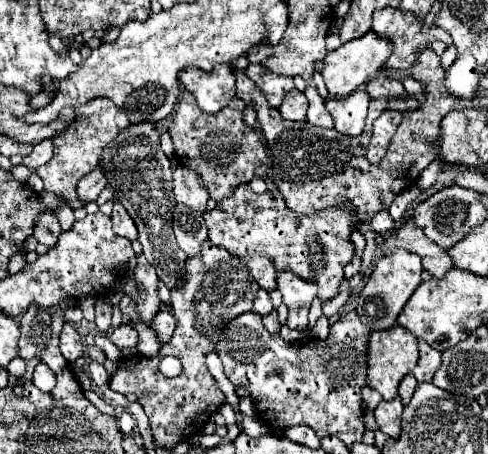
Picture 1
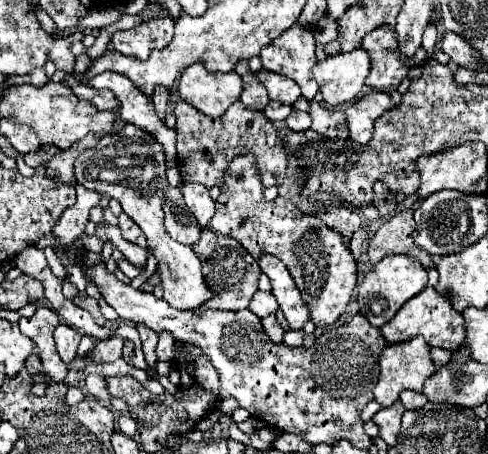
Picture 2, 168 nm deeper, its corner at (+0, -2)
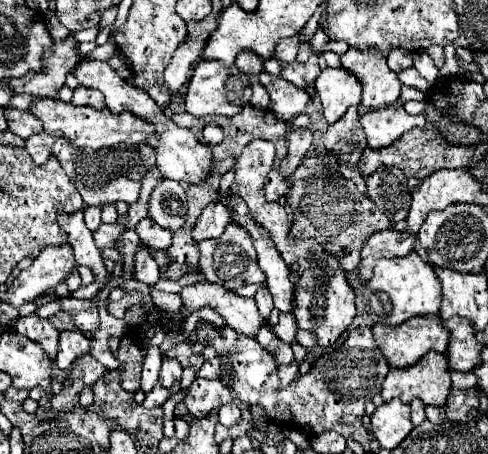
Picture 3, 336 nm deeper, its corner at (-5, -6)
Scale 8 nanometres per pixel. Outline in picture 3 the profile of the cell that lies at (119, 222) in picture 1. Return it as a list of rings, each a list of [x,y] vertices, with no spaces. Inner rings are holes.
[[[143,218],[135,226],[135,232],[137,232],[141,244],[145,244],[149,248],[155,248],[155,250],[167,248],[171,244],[171,238],[173,238],[171,232],[167,232],[165,228],[161,228],[159,224],[155,224],[151,218]]]

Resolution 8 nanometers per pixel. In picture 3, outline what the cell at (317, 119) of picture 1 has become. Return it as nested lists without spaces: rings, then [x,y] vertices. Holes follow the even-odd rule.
[[[349,108],[343,118],[331,124],[329,130],[323,134],[323,144],[329,152],[341,156],[343,162],[339,165],[339,172],[345,178],[353,180],[359,192],[365,192],[365,180],[363,176],[359,176],[356,167],[363,148],[367,148],[367,138],[359,124],[359,110]]]

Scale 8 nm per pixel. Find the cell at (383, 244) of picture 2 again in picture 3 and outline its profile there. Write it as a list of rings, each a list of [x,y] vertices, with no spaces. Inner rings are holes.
[[[387,228],[371,234],[371,238],[363,244],[361,252],[361,264],[359,264],[361,278],[369,280],[373,276],[373,266],[379,258],[409,256],[411,252],[415,252],[415,244],[417,234],[411,232],[397,232],[393,228]]]

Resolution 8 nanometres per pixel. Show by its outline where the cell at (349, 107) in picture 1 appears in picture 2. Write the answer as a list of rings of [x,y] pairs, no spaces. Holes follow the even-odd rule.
[[[370,92],[358,102],[346,106],[344,114],[350,124],[350,138],[358,144],[368,144],[374,132],[374,122],[382,112],[394,110],[394,102],[386,92]]]

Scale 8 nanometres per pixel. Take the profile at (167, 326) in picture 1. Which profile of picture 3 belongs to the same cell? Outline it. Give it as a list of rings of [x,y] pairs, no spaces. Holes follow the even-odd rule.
[[[163,356],[163,368],[161,368],[161,374],[159,374],[159,380],[169,388],[175,380],[181,378],[181,366],[175,358],[169,358],[169,356]]]

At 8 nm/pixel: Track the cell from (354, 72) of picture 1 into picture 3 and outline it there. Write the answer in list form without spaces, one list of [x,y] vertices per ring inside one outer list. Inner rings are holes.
[[[323,68],[315,80],[317,94],[323,104],[323,114],[329,124],[337,122],[349,106],[361,104],[363,86],[355,74],[345,68]]]

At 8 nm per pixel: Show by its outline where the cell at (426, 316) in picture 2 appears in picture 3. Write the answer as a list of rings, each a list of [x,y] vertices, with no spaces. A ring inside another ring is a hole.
[[[439,314],[413,316],[411,320],[399,324],[399,326],[393,326],[393,328],[383,326],[383,324],[375,324],[373,326],[373,336],[375,336],[375,342],[381,348],[383,356],[387,358],[389,366],[395,366],[395,368],[407,368],[407,366],[415,364],[429,350],[445,354],[447,346],[449,346],[449,340],[451,340],[451,332],[443,326],[443,318]]]

